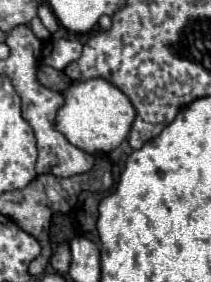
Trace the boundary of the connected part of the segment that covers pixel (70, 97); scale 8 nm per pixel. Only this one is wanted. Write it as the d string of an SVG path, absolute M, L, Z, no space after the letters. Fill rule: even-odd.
M91 78L91 80L85 80L85 82L71 82L67 90L63 90L63 106L57 110L57 116L55 116L55 128L73 144L73 146L79 146L81 150L89 152L89 154L107 154L111 152L113 148L117 148L127 136L129 136L129 130L131 130L131 124L135 120L135 108L133 104L129 102L129 98L117 88L113 86L109 80L105 78Z

